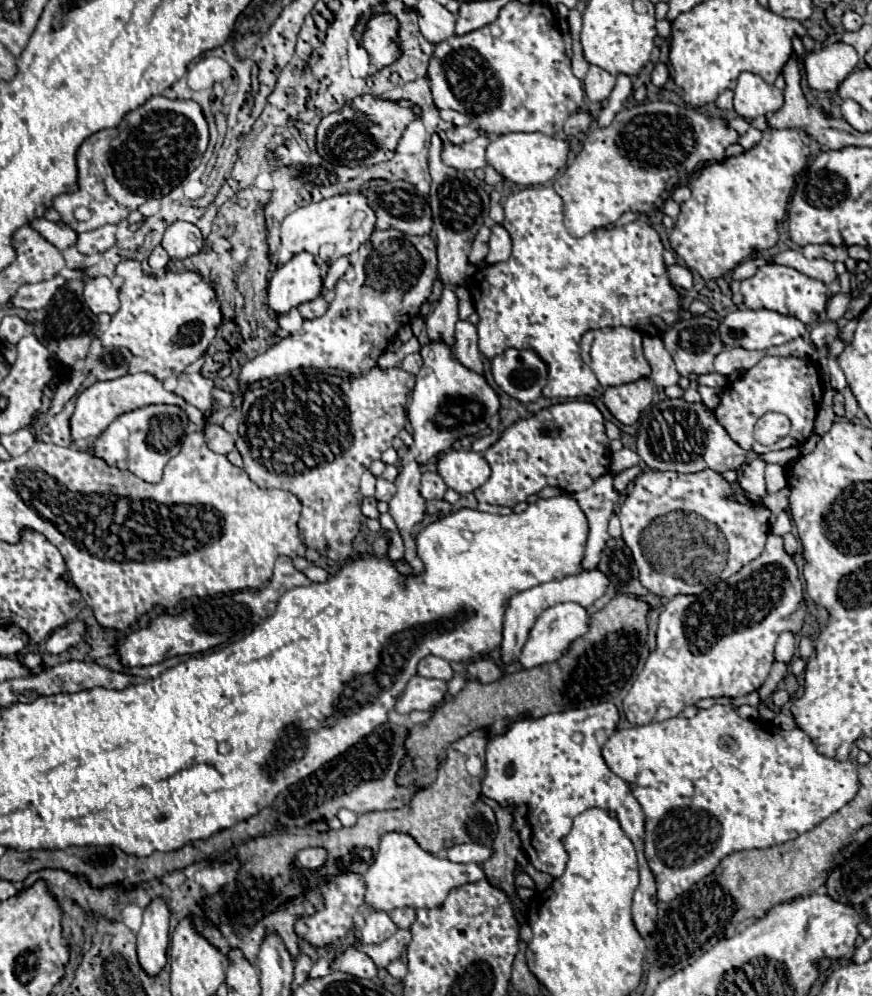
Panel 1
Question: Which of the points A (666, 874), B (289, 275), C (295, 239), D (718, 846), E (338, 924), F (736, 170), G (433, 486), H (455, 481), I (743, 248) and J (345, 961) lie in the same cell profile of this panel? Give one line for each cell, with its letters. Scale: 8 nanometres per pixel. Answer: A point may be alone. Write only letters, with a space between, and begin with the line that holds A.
A D
B
C
E
F I
G
H
J

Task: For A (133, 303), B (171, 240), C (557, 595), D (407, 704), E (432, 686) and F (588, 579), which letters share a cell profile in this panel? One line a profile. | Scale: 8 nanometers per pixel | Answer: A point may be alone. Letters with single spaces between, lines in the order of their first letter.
A
B
C F
D E

